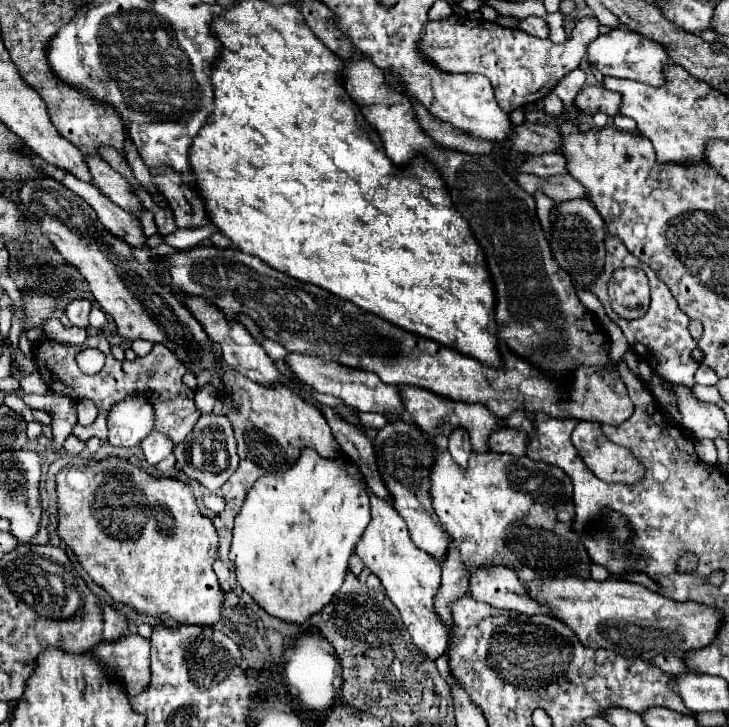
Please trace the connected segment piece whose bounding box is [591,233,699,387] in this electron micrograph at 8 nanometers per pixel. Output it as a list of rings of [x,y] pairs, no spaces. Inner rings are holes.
[[[607,233],[607,267],[603,267],[603,275],[599,275],[599,279],[595,279],[595,283],[591,283],[591,291],[599,297],[599,301],[605,307],[605,313],[611,317],[611,321],[615,321],[623,335],[627,337],[627,343],[633,347],[633,351],[661,377],[665,377],[671,383],[677,385],[687,385],[693,387],[695,385],[695,371],[699,367],[699,363],[691,357],[691,351],[697,347],[697,341],[691,337],[689,333],[689,317],[679,311],[679,305],[675,303],[671,291],[667,291],[667,285],[657,279],[657,275],[651,271],[651,267],[647,267],[647,263],[643,263],[641,259],[635,259],[635,255],[631,255],[623,243],[619,243],[619,239],[615,239],[615,235]],[[619,267],[641,267],[645,271],[645,275],[649,277],[649,285],[651,285],[651,307],[649,311],[635,321],[627,321],[617,317],[617,313],[613,313],[609,299],[607,299],[607,281],[609,275],[613,273],[613,269]]]

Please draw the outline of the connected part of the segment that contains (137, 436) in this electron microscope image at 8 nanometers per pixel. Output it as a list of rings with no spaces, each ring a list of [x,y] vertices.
[[[151,391],[129,395],[109,411],[109,443],[119,447],[139,445],[153,431],[153,421],[155,407],[151,407]]]

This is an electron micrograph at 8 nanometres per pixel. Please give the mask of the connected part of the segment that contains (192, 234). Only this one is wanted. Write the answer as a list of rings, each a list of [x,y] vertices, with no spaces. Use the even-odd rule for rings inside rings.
[[[213,223],[195,229],[178,228],[173,235],[165,235],[165,243],[177,249],[187,249],[210,238],[213,233],[219,233],[219,229]]]

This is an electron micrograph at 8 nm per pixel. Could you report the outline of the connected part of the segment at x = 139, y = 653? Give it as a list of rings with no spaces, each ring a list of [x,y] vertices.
[[[129,633],[113,643],[99,643],[93,655],[107,667],[117,671],[117,677],[125,683],[127,695],[135,697],[149,683],[149,639],[139,633]]]

